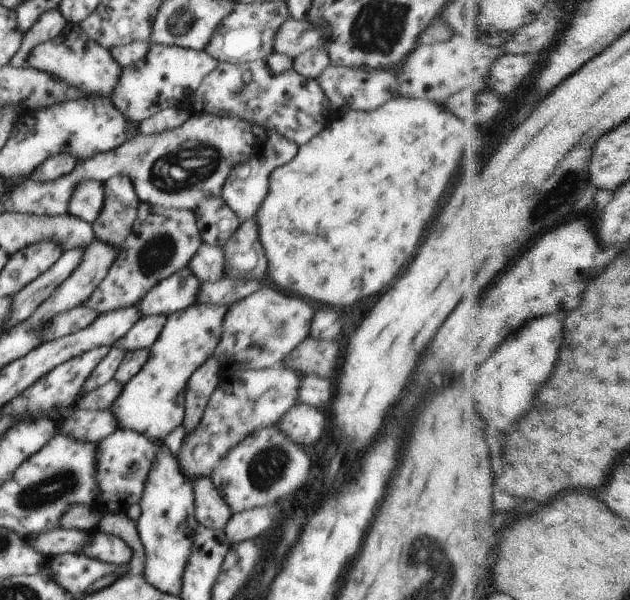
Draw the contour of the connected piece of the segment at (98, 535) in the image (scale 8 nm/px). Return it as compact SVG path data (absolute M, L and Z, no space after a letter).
M95 529L91 533L91 545L85 549L85 553L89 557L97 557L101 561L107 563L129 563L133 557L133 549L125 543L124 539L113 537L113 535L105 535L101 533L101 529Z

